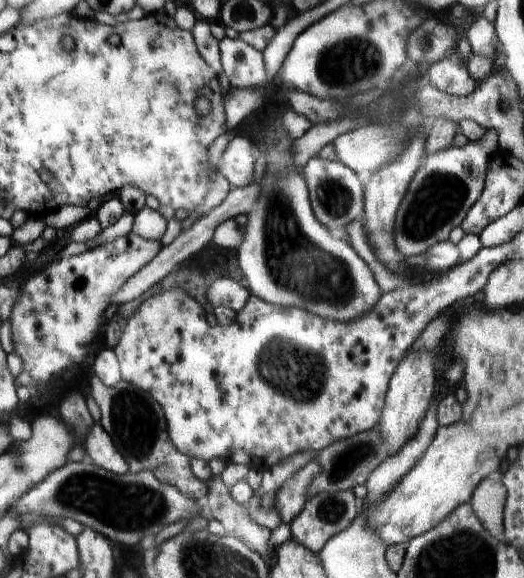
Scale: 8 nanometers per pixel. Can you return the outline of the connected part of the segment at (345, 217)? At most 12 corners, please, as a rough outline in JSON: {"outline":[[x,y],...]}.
{"outline":[[312,157],[303,168],[312,214],[346,230],[364,216],[351,168]]}

